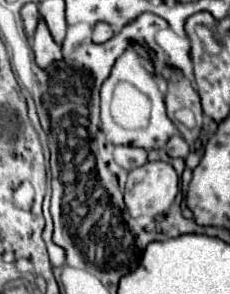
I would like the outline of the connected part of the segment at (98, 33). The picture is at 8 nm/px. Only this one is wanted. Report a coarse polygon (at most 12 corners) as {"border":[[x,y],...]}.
{"border":[[107,23],[93,27],[93,43],[105,43],[113,37]]}

